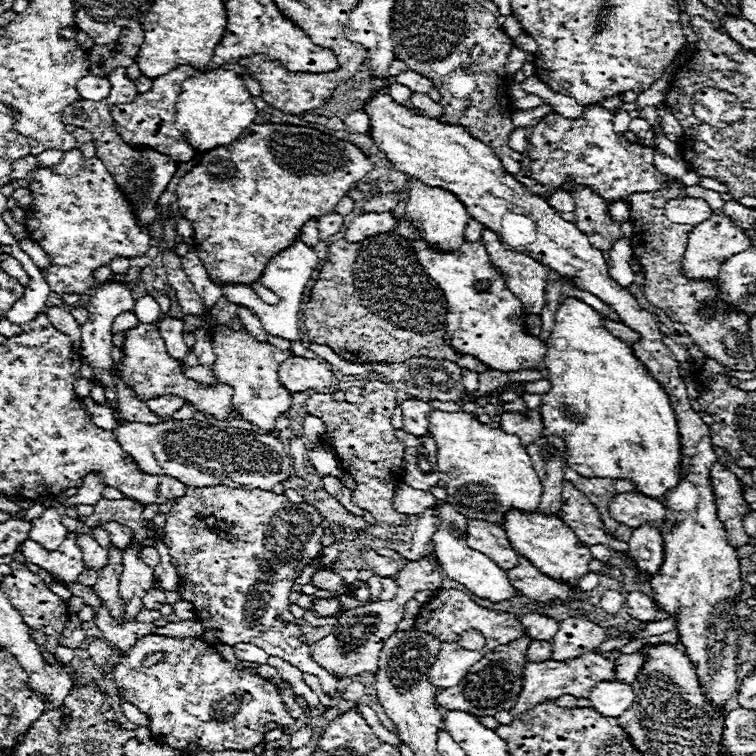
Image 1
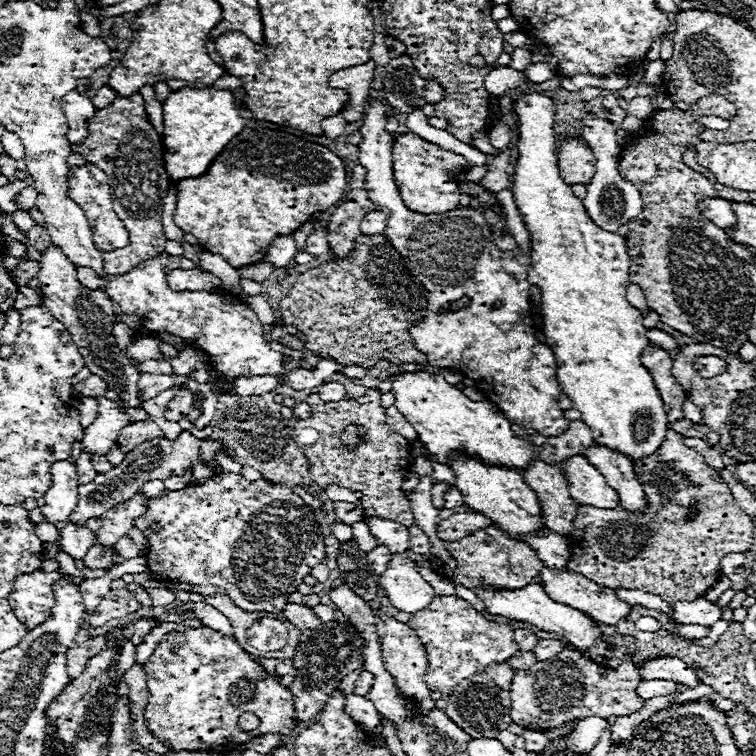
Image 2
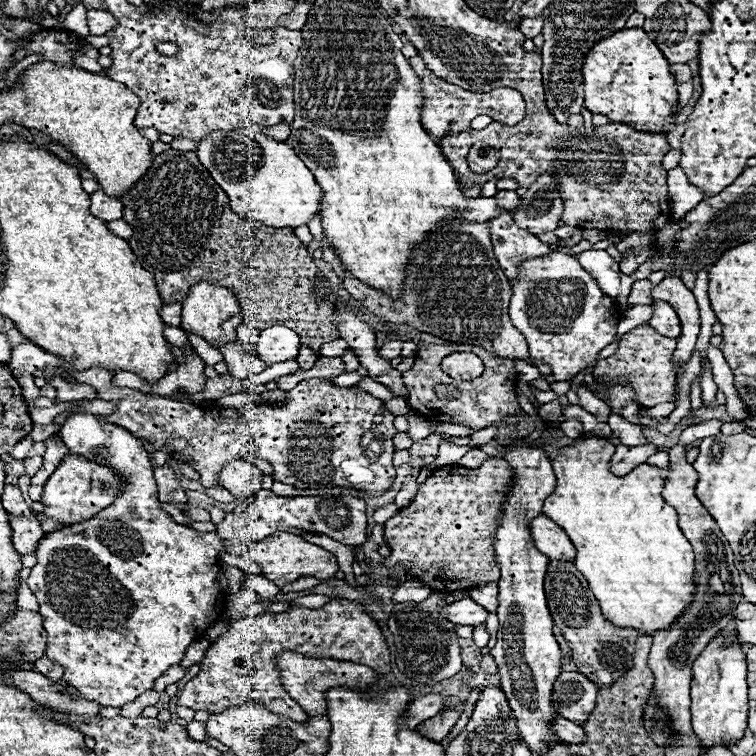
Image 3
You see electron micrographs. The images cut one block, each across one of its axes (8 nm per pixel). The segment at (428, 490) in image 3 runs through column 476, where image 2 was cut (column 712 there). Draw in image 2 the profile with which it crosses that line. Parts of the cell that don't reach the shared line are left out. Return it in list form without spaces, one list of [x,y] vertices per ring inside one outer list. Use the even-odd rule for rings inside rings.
[[[668,430],[664,446],[652,458],[634,460],[636,474],[640,474],[640,482],[644,482],[644,492],[648,494],[648,510],[644,514],[632,514],[618,506],[616,510],[600,510],[588,504],[580,504],[576,516],[576,530],[566,540],[570,542],[572,560],[568,562],[568,570],[584,574],[588,580],[596,582],[598,586],[608,588],[628,588],[628,590],[642,590],[660,596],[662,600],[676,604],[676,602],[690,602],[692,598],[704,596],[718,578],[720,578],[720,560],[732,552],[746,552],[752,548],[754,540],[754,518],[744,514],[740,506],[734,502],[728,484],[720,478],[720,474],[710,468],[704,458],[686,448],[682,444],[684,436]],[[698,502],[698,516],[694,520],[686,520],[688,506]]]

